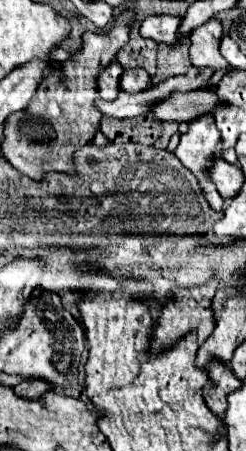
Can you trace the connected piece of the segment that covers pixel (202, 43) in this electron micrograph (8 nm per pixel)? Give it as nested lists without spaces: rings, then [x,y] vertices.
[[[216,17],[210,19],[206,25],[196,27],[190,33],[190,61],[192,61],[192,65],[212,67],[212,69],[230,67],[218,51],[220,37],[222,37],[222,23]]]

